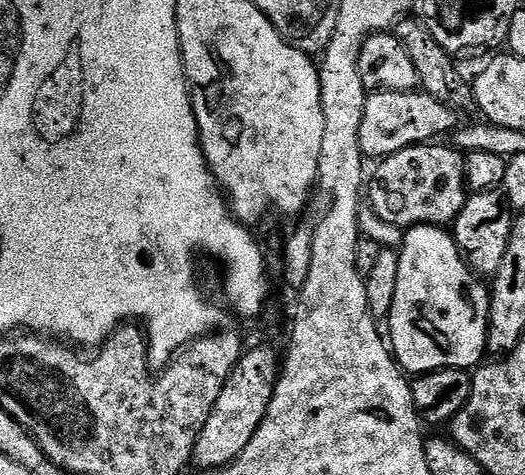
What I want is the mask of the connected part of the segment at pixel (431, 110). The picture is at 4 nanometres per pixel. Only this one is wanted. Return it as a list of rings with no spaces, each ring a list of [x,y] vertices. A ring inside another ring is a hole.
[[[420,90],[371,92],[365,97],[363,126],[359,126],[359,142],[365,157],[384,158],[416,144],[428,144],[438,138],[448,137],[458,127],[457,119],[459,116],[454,109]]]

